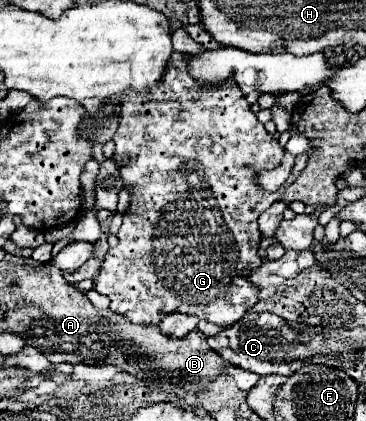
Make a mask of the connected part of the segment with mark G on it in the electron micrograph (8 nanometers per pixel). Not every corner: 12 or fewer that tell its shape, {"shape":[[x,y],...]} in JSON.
{"shape":[[188,54],[114,160],[130,208],[94,288],[136,324],[258,302],[256,174],[284,150]]}

